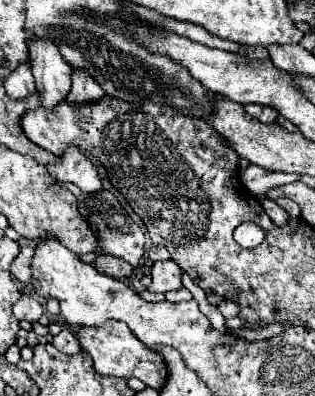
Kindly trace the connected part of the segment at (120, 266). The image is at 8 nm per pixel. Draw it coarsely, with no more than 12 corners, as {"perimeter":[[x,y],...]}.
{"perimeter":[[96,256],[92,264],[112,278],[128,278],[134,268],[114,256]]}

